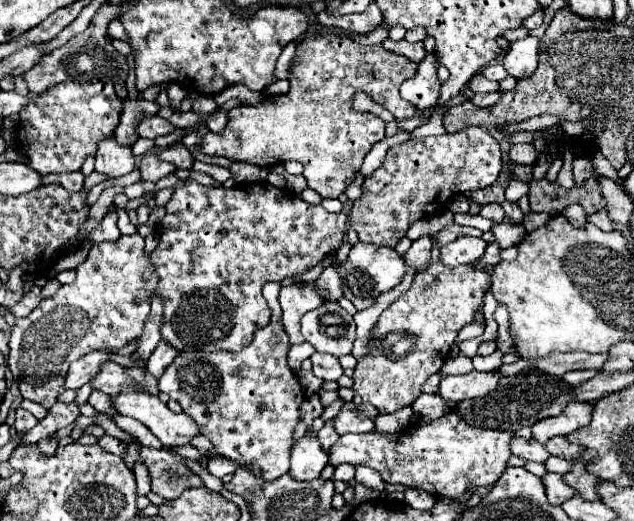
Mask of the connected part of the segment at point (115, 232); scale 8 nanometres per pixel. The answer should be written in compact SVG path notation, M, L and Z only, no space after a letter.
M108 208L108 214L106 218L98 224L98 228L88 236L88 240L94 240L96 244L98 242L104 242L104 240L118 240L120 238L120 230L116 226L118 222L118 214L114 208Z

